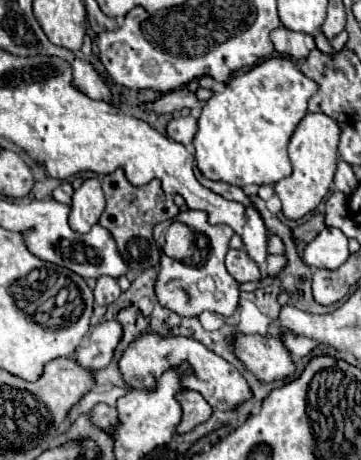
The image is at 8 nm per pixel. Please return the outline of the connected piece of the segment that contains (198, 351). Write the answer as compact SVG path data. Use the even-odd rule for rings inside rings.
M147 331L143 335L135 337L127 345L127 349L123 351L117 365L119 365L119 373L121 373L123 381L130 388L154 390L161 373L165 373L165 369L173 369L173 365L181 365L181 361L189 361L189 365L193 367L193 374L183 376L183 386L185 389L201 393L213 409L223 409L223 411L233 409L235 405L243 403L251 397L247 381L243 379L243 375L231 363L217 357L203 343L199 343L195 339L189 339L189 337L173 337L173 335L163 337L159 333Z

